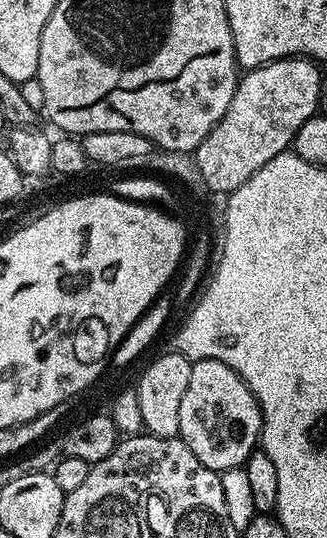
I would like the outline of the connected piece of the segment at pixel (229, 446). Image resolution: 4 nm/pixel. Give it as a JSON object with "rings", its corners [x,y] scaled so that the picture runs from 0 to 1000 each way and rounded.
{"rings":[[[648,667],[599,671],[587,677],[563,743],[550,747],[544,810],[587,831],[587,846],[624,868],[657,875],[737,872],[801,810],[801,758],[719,686]]]}

